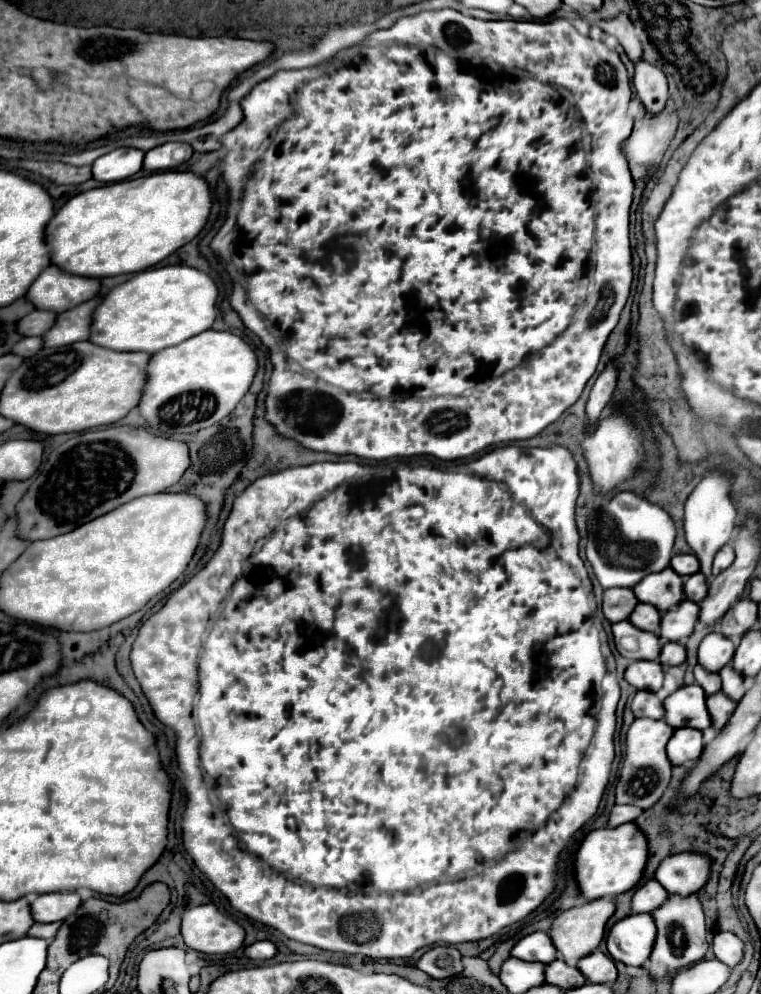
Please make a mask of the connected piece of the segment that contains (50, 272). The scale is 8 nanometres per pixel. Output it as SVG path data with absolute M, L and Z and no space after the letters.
M48 266L28 288L26 300L32 300L36 310L42 308L60 314L98 296L98 290L100 280L72 276L54 266Z

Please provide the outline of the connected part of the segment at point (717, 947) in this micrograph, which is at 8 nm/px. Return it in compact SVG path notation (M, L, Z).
M718 932L712 940L712 950L714 956L726 966L736 966L744 956L742 940L732 932Z

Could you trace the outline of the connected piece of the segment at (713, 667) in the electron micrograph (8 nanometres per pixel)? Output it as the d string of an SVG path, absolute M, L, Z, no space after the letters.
M710 632L698 648L698 662L710 672L720 672L726 664L732 662L736 652L736 642L732 638L722 636L720 632Z

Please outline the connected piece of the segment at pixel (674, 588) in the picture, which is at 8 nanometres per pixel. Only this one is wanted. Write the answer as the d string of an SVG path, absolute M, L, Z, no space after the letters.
M664 568L662 572L644 576L644 580L640 580L640 584L634 586L632 590L638 602L654 604L658 610L666 612L684 598L682 582L684 582L682 576L678 576L672 568Z

